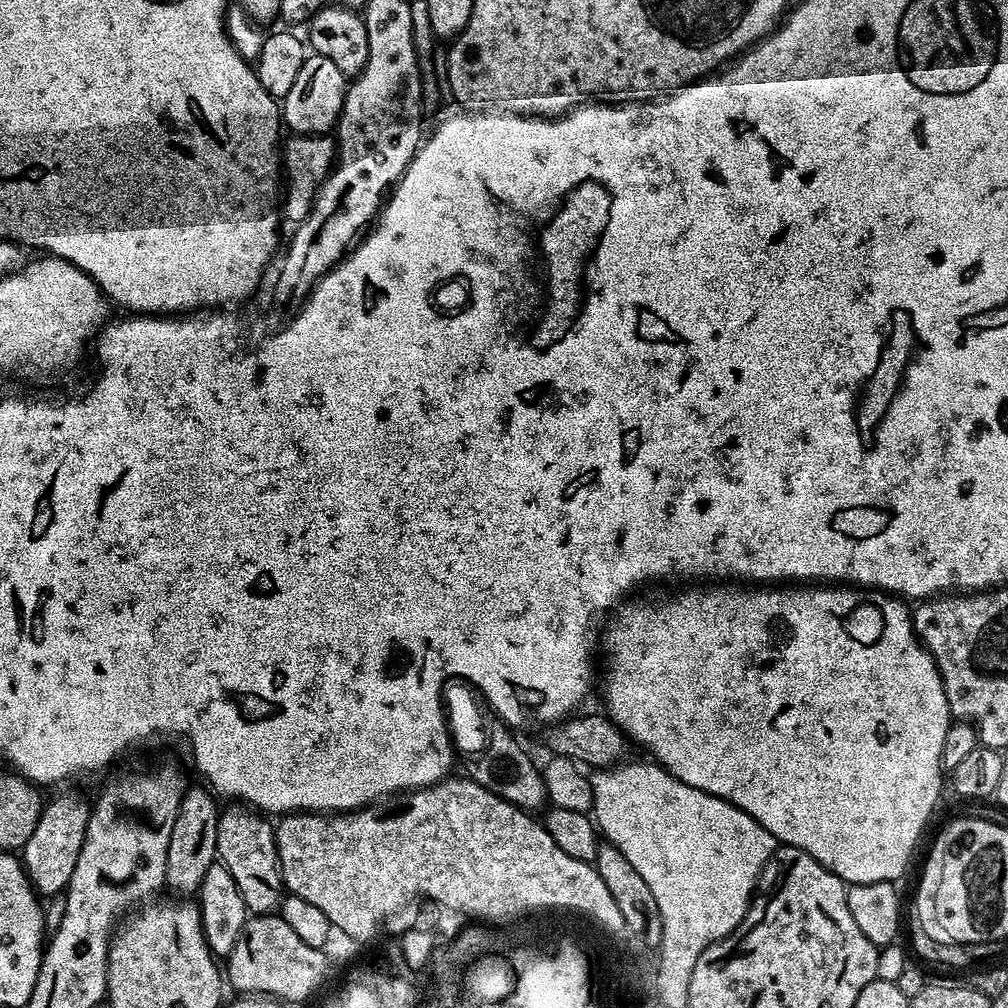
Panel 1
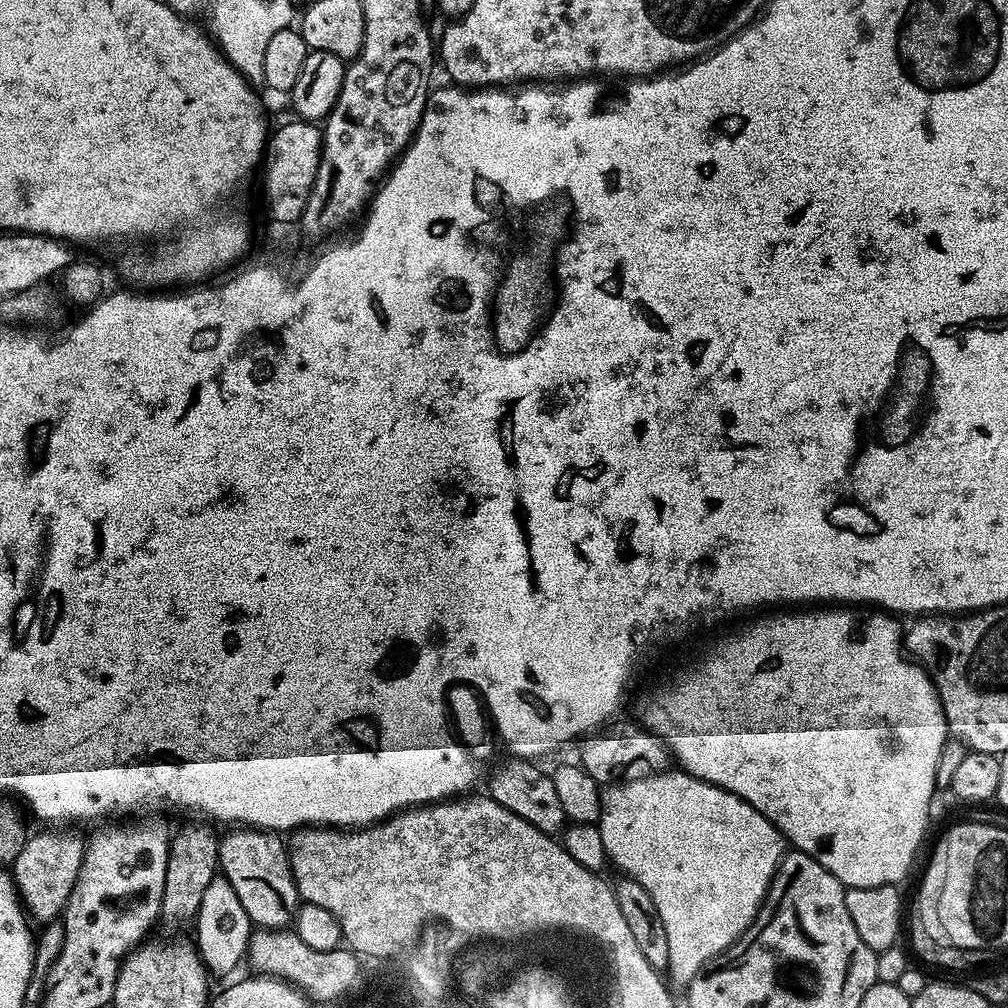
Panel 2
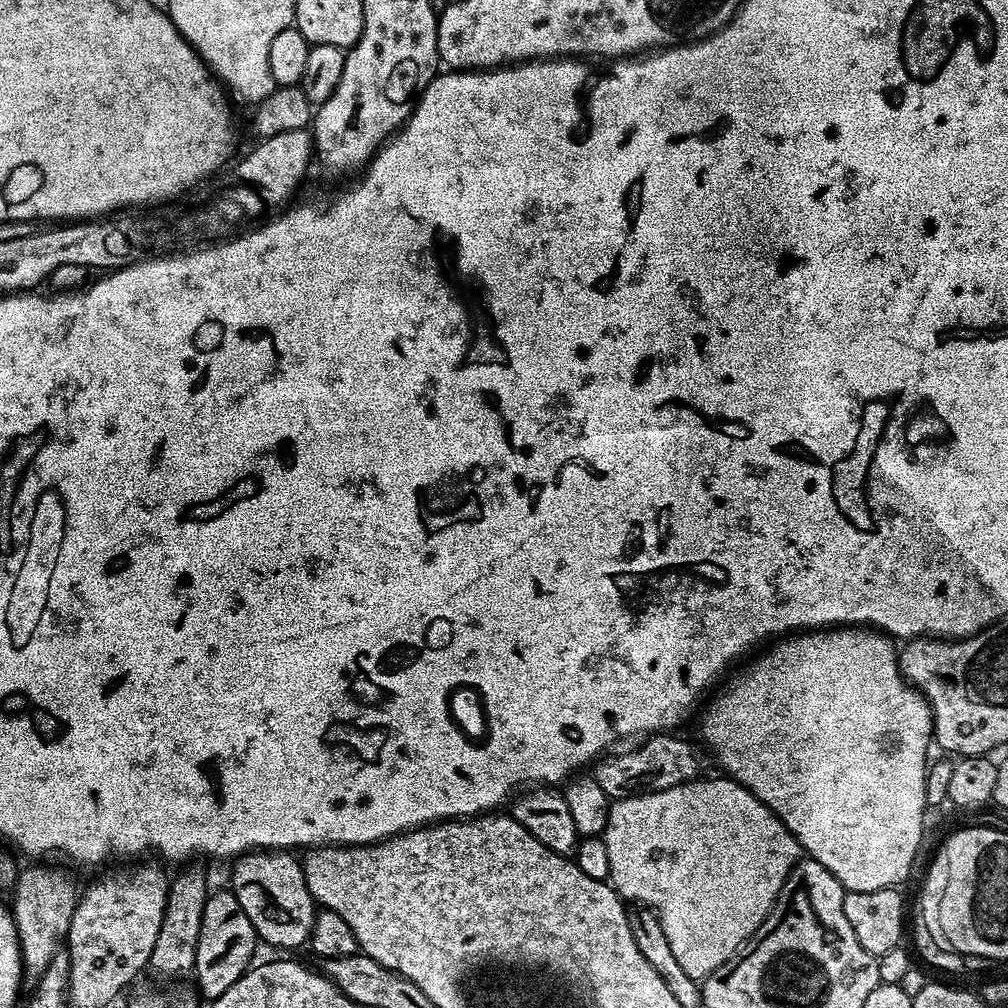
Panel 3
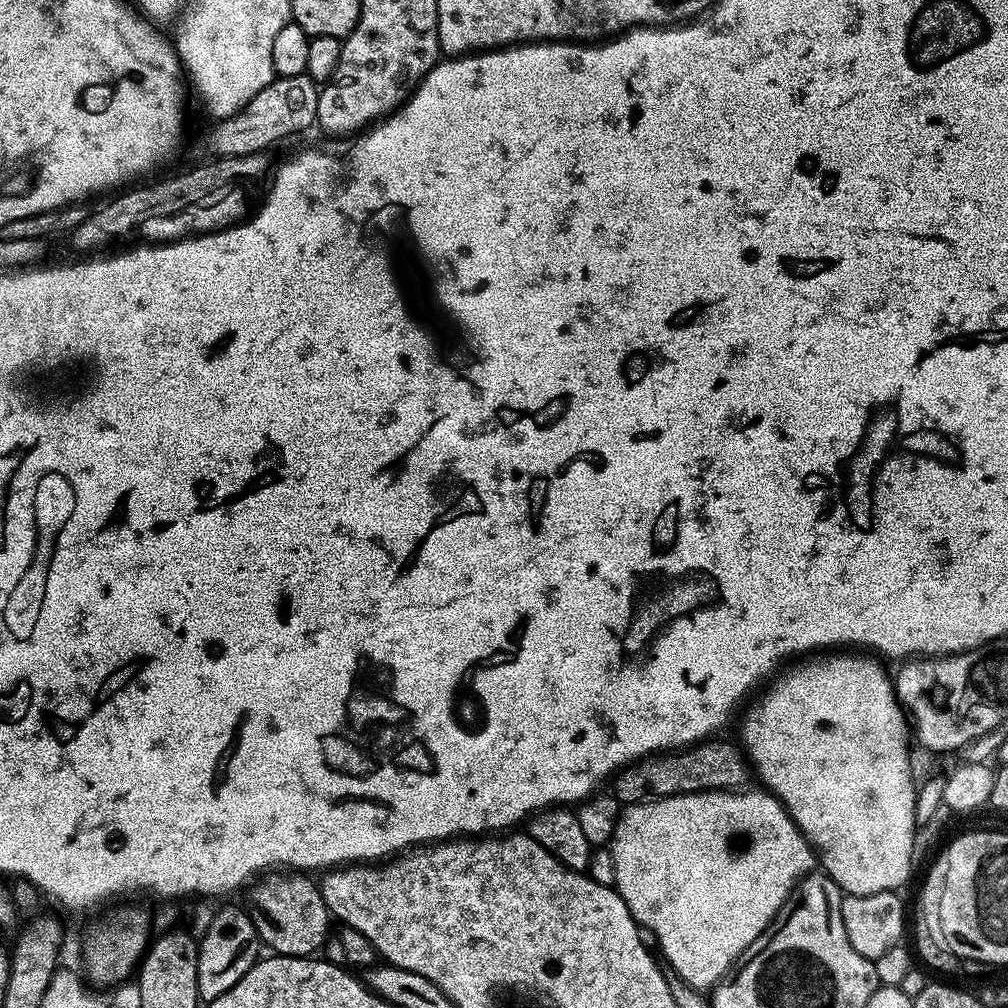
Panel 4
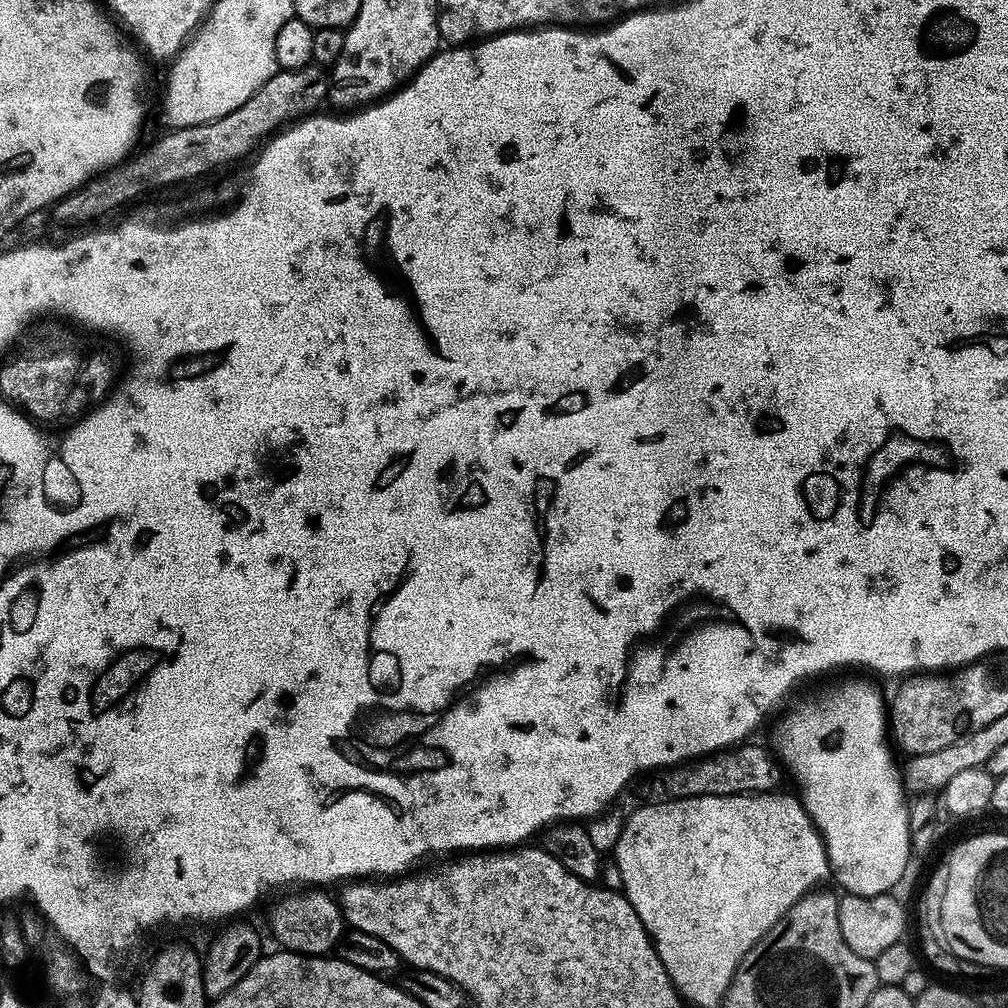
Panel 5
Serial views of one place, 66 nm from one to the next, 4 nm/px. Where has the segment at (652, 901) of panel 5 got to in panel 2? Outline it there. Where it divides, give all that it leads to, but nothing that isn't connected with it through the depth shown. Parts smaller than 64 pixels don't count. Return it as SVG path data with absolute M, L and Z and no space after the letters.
M669 770L660 772L657 776L643 776L637 780L625 780L618 784L607 785L600 793L600 817L598 827L602 834L602 846L606 846L606 854L609 861L621 868L625 877L637 880L654 898L654 906L658 906L658 915L666 926L666 942L670 942L670 962L666 972L669 977L687 982L700 972L703 972L706 965L715 960L720 953L729 948L734 941L747 928L752 925L752 919L759 912L761 904L764 902L764 895L768 893L768 887L772 885L772 879L776 873L776 868L780 864L780 859L786 851L786 841L784 835L772 825L770 818L763 816L750 802L730 794L730 790L722 790L705 780L699 780L691 776L689 772L683 770Z

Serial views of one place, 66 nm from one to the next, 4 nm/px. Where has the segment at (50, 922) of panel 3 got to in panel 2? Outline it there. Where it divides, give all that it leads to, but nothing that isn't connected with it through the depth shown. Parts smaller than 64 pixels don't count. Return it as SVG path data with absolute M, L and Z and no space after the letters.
M40 832L27 837L25 848L10 866L10 875L25 913L37 925L63 917L74 882L78 882L78 870L82 870L85 847L85 839L76 832Z

